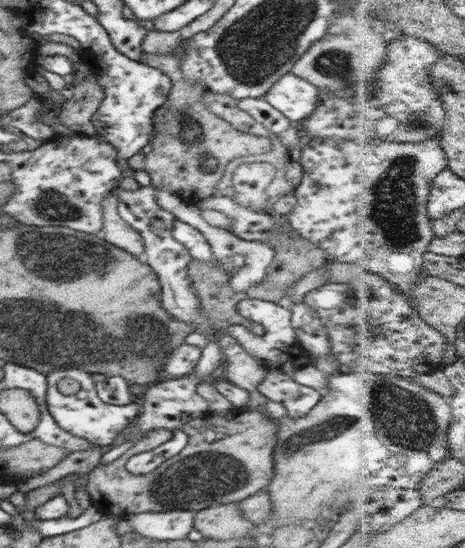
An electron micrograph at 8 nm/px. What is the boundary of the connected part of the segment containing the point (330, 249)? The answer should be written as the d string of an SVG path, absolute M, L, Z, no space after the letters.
M360 138L360 140L310 140L309 143L301 148L299 155L299 164L302 167L302 178L300 179L300 188L294 188L292 195L294 198L294 206L290 212L282 216L282 220L287 227L290 227L292 233L305 238L326 256L330 256L336 262L350 262L352 264L359 263L360 268L370 268L372 273L378 273L389 281L396 283L403 288L403 292L413 292L415 284L421 279L424 273L423 264L424 255L429 251L430 243L435 238L430 226L430 218L428 218L428 203L431 198L431 188L434 179L443 171L449 168L448 156L440 146L441 140L426 140L420 144L410 144L410 142L388 142L386 140L376 140L376 138Z

